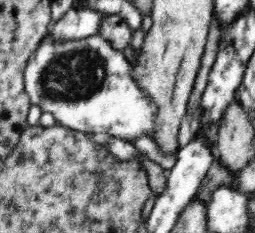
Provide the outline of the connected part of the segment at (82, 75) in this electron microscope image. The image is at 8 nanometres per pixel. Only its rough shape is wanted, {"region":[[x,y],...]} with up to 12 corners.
{"region":[[49,28],[23,77],[57,126],[148,136],[152,103],[100,33]]}

